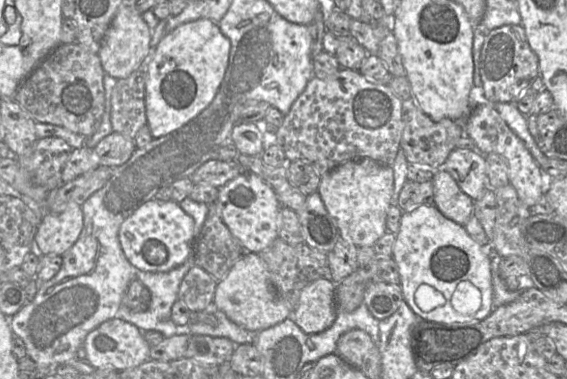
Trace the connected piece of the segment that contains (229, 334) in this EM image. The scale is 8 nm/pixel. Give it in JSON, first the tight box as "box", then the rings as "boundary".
{"box":[185,305,257,346],"boundary":[[[214,305],[212,306],[212,312],[217,318],[216,326],[209,326],[207,324],[189,325],[188,323],[185,332],[188,334],[201,334],[212,337],[225,337],[234,342],[236,346],[254,341],[257,332],[246,330],[232,322],[223,312],[215,309]]]}

